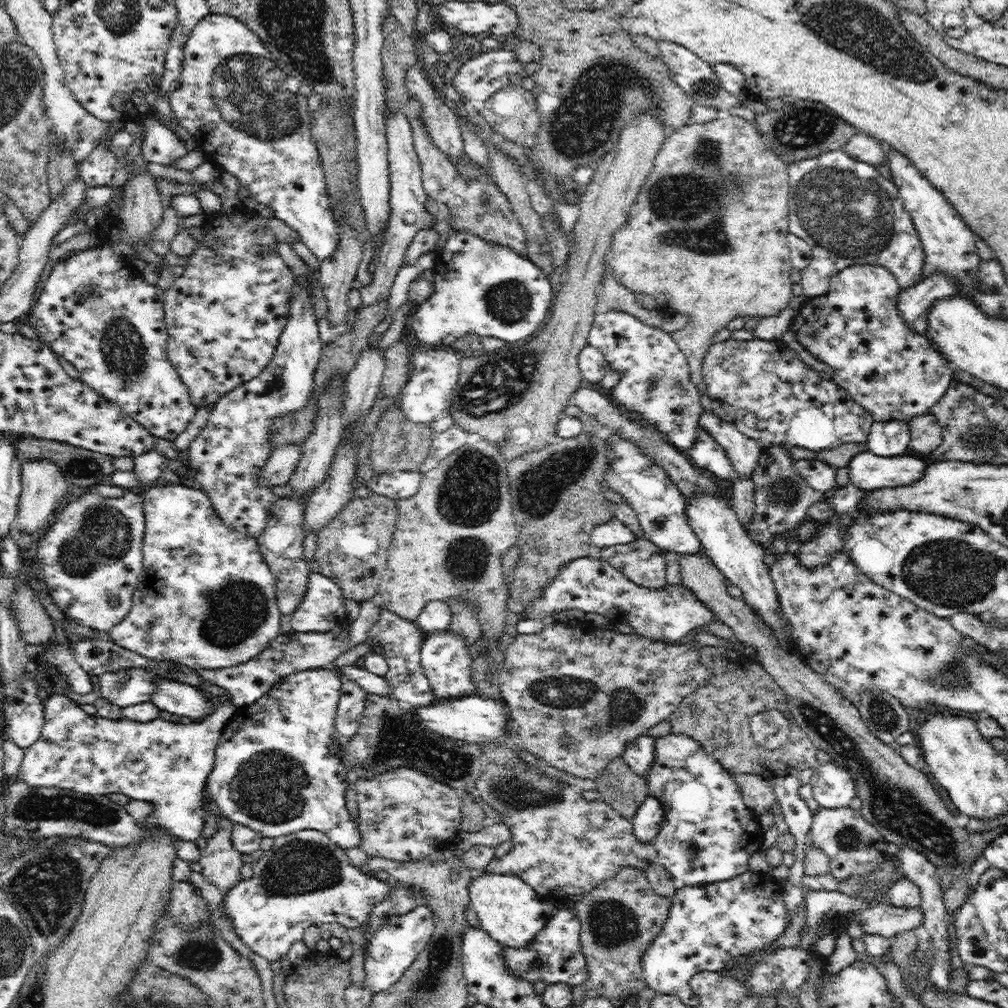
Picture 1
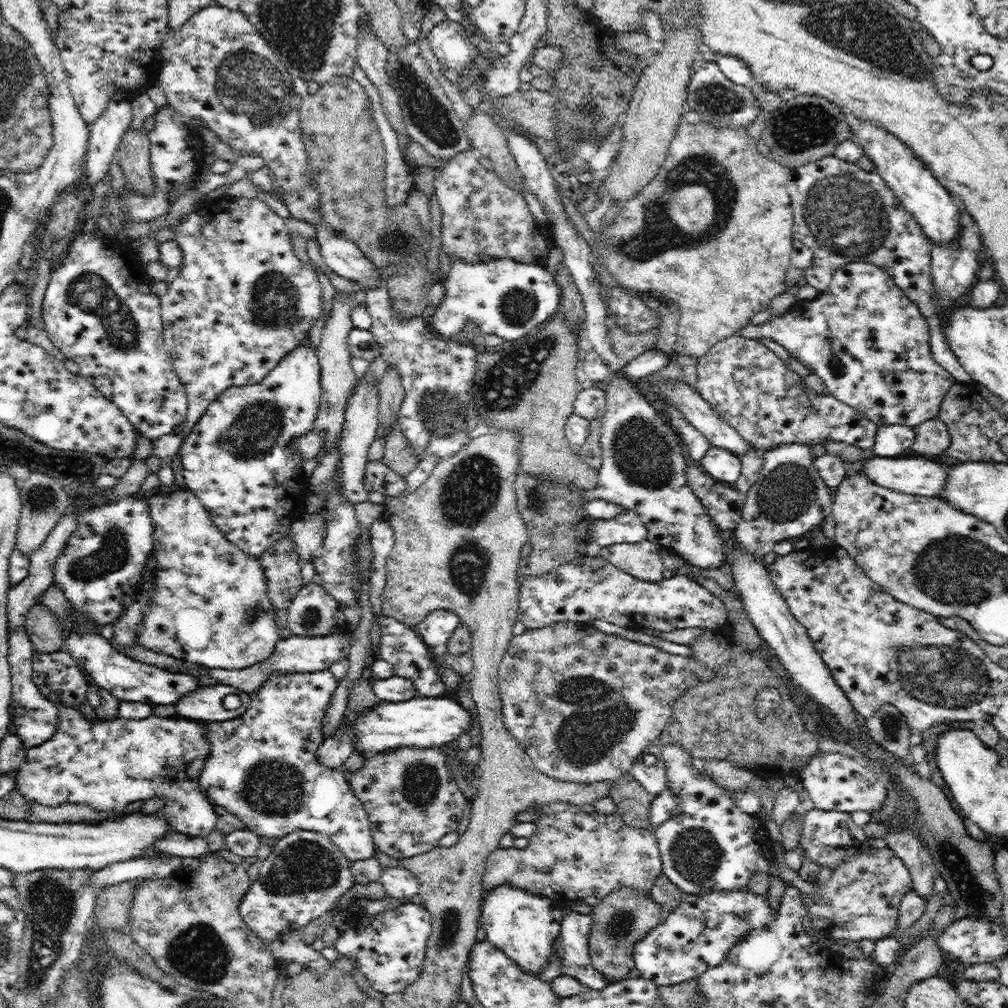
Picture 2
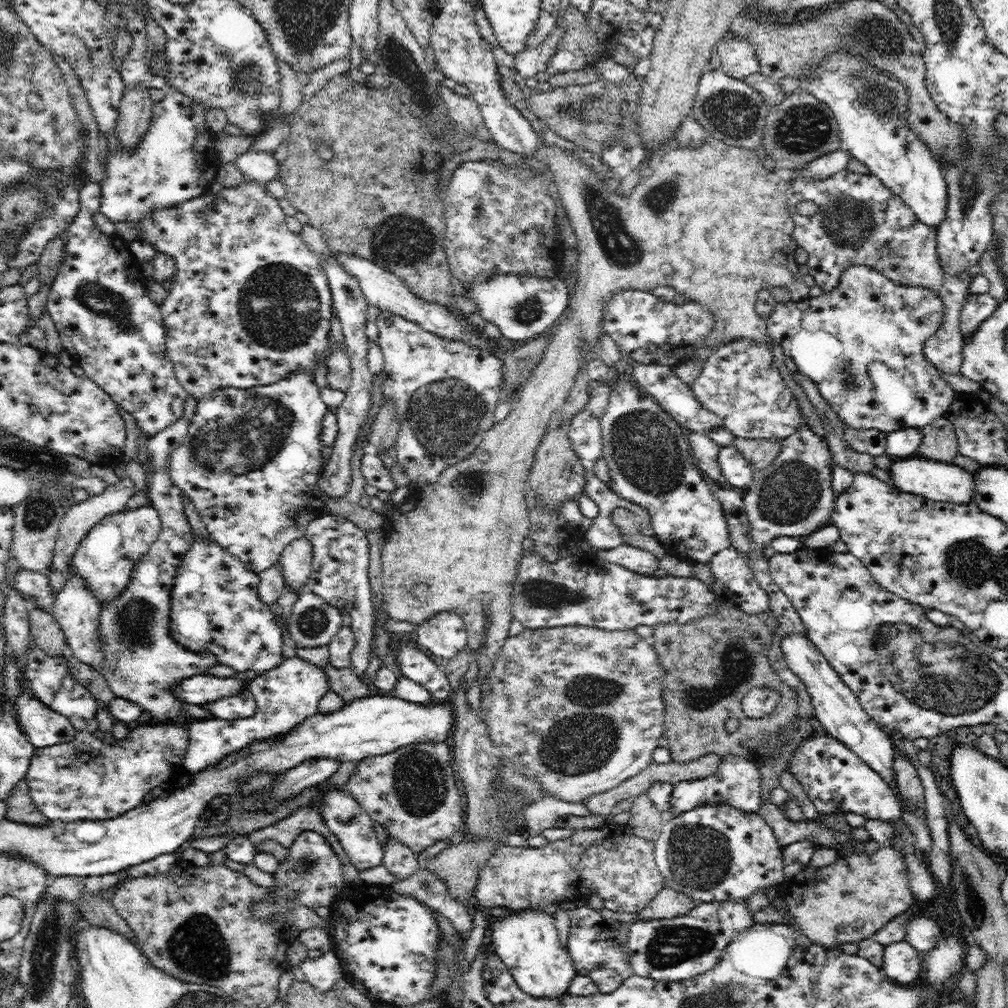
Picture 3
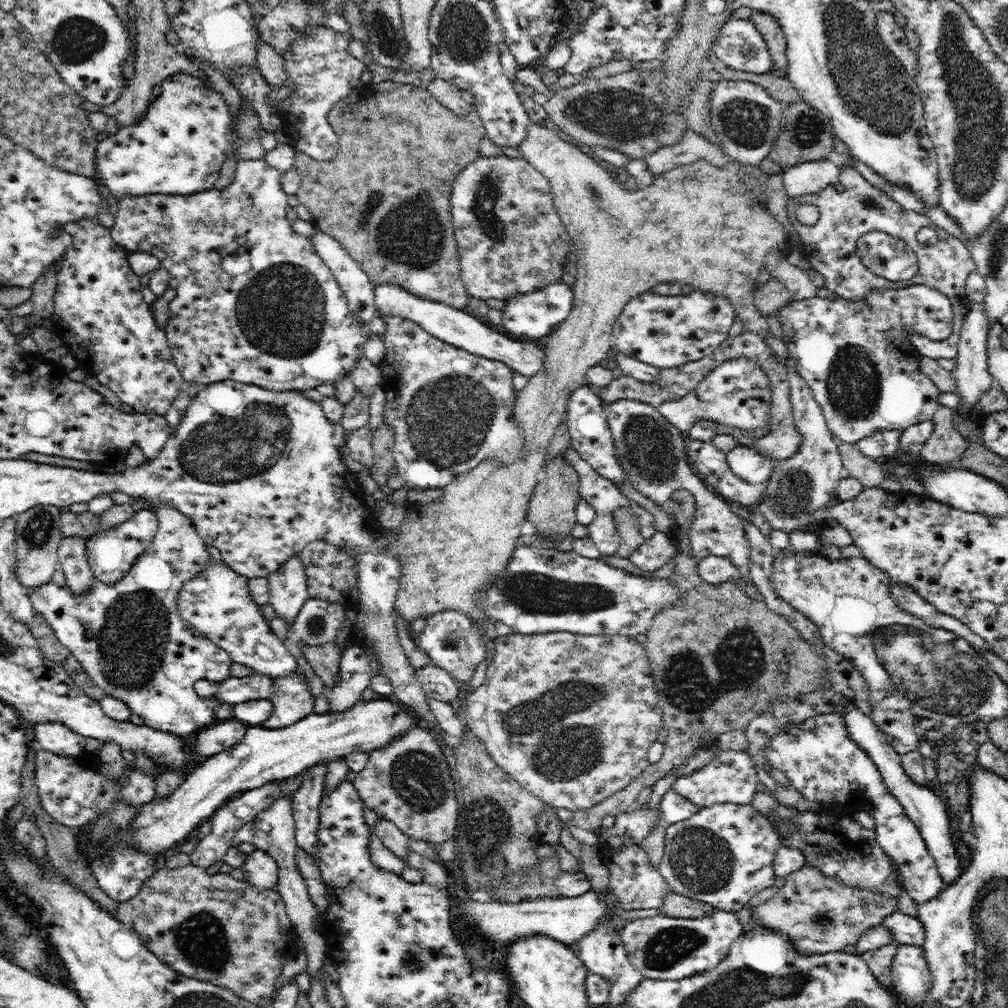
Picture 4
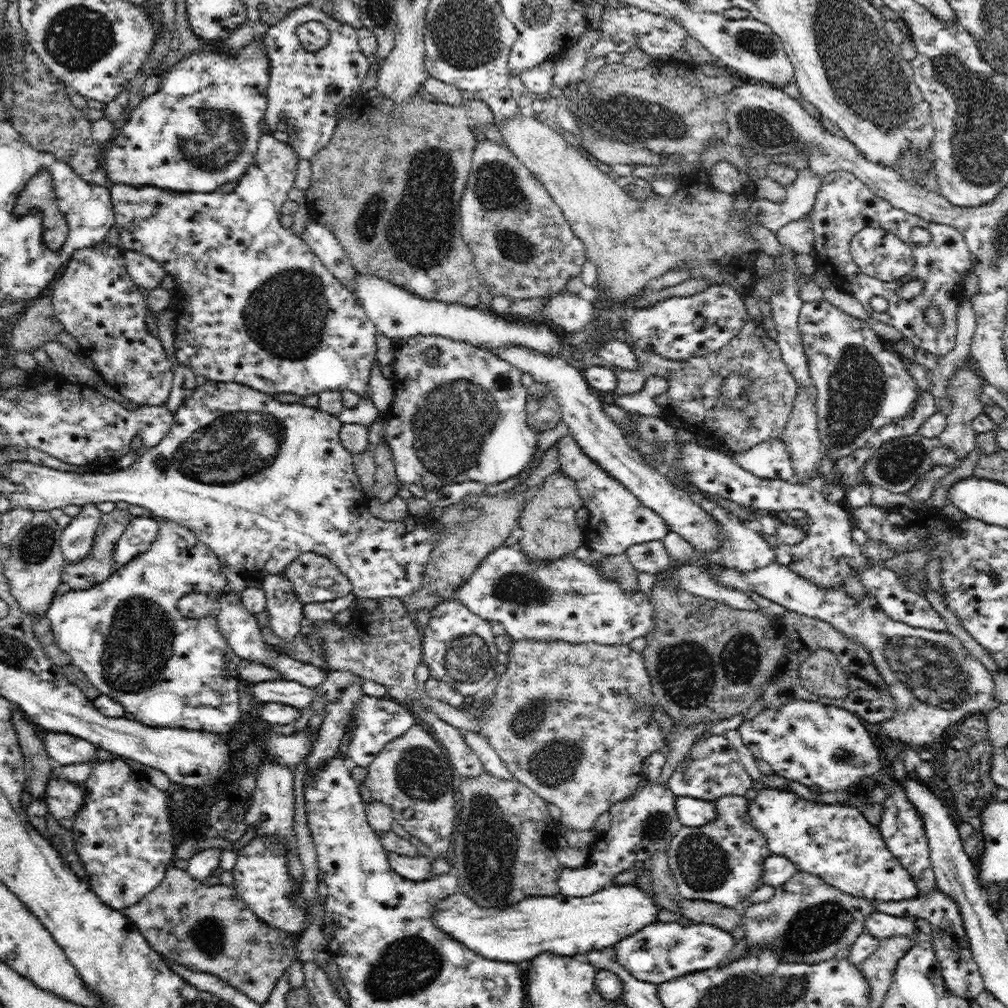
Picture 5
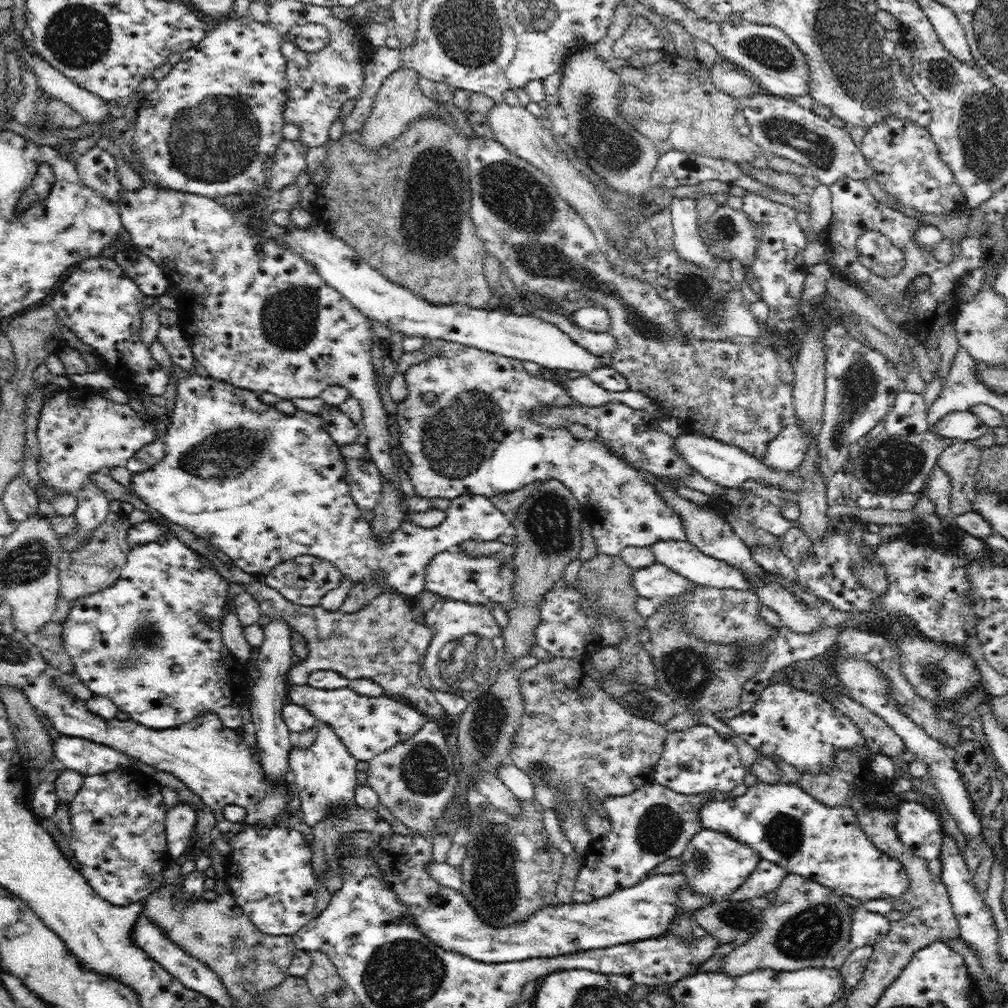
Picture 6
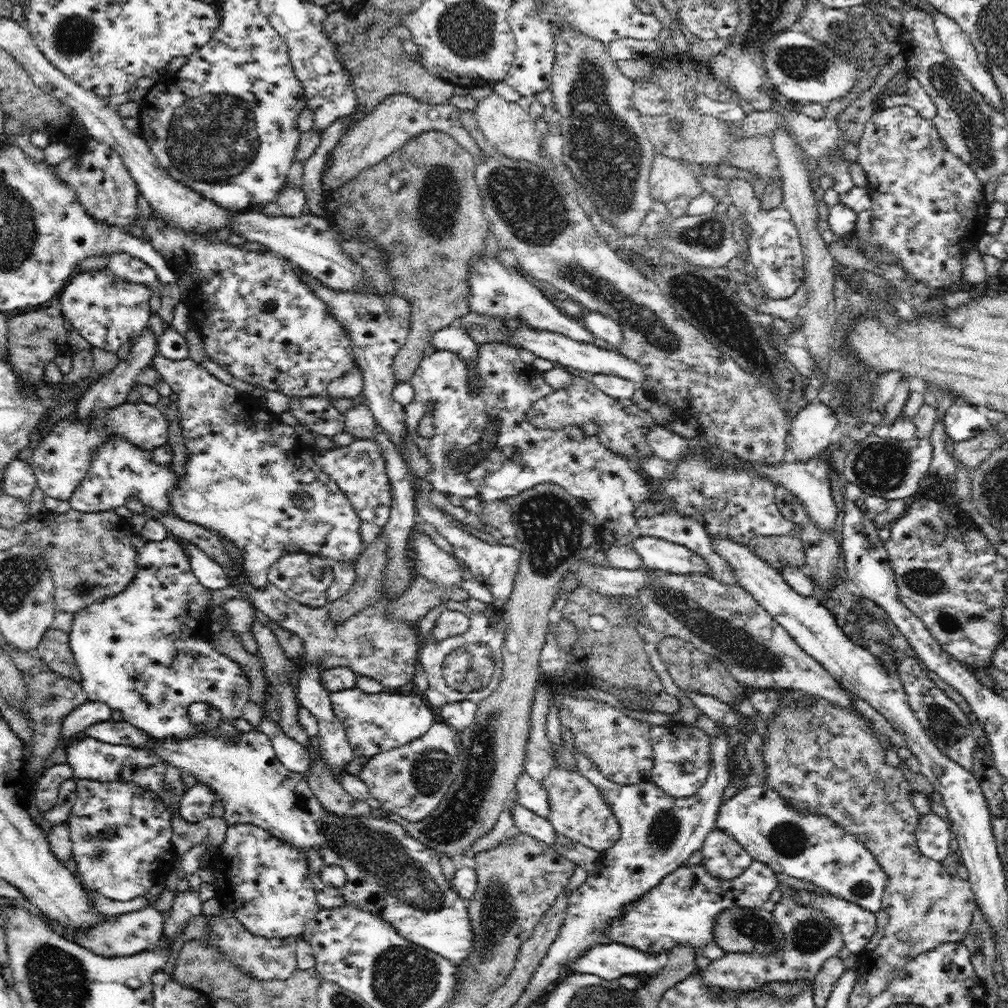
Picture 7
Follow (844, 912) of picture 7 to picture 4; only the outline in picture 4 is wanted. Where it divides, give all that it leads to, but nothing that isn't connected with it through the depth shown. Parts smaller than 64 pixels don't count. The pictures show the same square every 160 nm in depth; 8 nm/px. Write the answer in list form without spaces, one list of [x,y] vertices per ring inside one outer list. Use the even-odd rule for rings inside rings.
[[[899,910],[887,916],[884,925],[893,936],[893,940],[899,944],[923,946],[924,928],[916,916],[909,916]]]

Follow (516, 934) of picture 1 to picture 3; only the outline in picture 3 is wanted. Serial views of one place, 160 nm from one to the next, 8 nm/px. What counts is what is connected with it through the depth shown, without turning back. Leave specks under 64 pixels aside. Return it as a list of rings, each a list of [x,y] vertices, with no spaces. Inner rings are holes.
[[[522,908],[522,910],[510,910],[516,911],[510,913],[503,919],[498,917],[489,917],[488,919],[488,932],[487,943],[489,948],[495,951],[500,957],[500,960],[508,967],[517,985],[530,996],[536,998],[556,998],[556,996],[564,996],[568,993],[570,988],[570,982],[572,978],[576,976],[576,969],[574,969],[574,963],[572,963],[572,957],[568,953],[568,949],[562,947],[560,940],[558,939],[558,931],[556,931],[555,916],[536,908]]]

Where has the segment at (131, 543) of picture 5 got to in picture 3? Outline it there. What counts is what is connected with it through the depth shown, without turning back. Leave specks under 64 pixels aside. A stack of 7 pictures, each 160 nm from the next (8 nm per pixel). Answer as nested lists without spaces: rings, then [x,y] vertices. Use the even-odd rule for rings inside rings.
[[[150,504],[136,510],[108,514],[82,538],[69,566],[80,573],[90,593],[100,604],[110,602],[116,595],[124,592],[136,562],[148,553],[151,544],[158,538],[161,526],[158,511]]]

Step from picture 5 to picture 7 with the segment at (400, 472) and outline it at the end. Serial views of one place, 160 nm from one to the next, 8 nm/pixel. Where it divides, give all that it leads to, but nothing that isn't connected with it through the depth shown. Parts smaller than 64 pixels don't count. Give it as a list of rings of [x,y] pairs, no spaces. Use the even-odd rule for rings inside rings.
[[[504,342],[479,344],[479,357],[476,358],[476,375],[478,375],[478,392],[469,389],[467,384],[468,369],[458,354],[450,350],[436,350],[431,356],[424,357],[411,378],[415,397],[410,405],[403,410],[406,414],[406,430],[411,439],[418,446],[420,452],[430,464],[429,473],[425,477],[433,490],[444,495],[461,496],[462,498],[476,497],[482,501],[507,499],[519,495],[522,491],[533,486],[553,482],[565,488],[574,498],[577,498],[586,508],[591,510],[597,520],[596,532],[598,538],[612,536],[614,542],[632,542],[641,536],[653,536],[684,545],[692,553],[700,555],[708,568],[709,576],[722,584],[740,585],[734,579],[734,569],[712,547],[712,539],[706,532],[705,525],[680,516],[673,510],[655,514],[652,517],[636,517],[634,510],[640,502],[648,500],[654,502],[652,482],[642,472],[635,468],[626,457],[616,454],[613,450],[602,446],[596,435],[588,436],[582,431],[582,426],[569,426],[563,429],[539,429],[527,421],[530,408],[536,400],[541,400],[555,390],[543,379],[542,372],[531,364],[526,364],[519,356],[519,350]],[[427,403],[435,403],[432,417],[434,417],[435,434],[422,437],[418,433],[418,423],[429,410]]]

